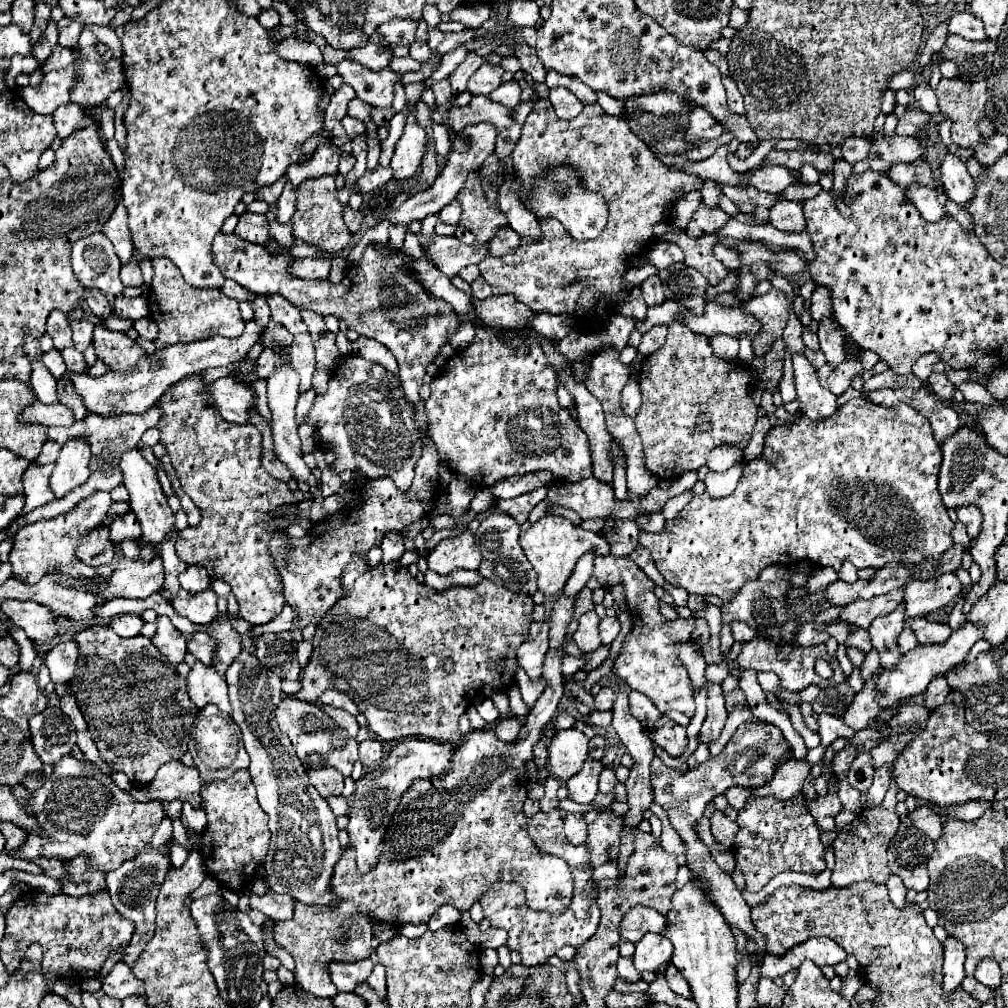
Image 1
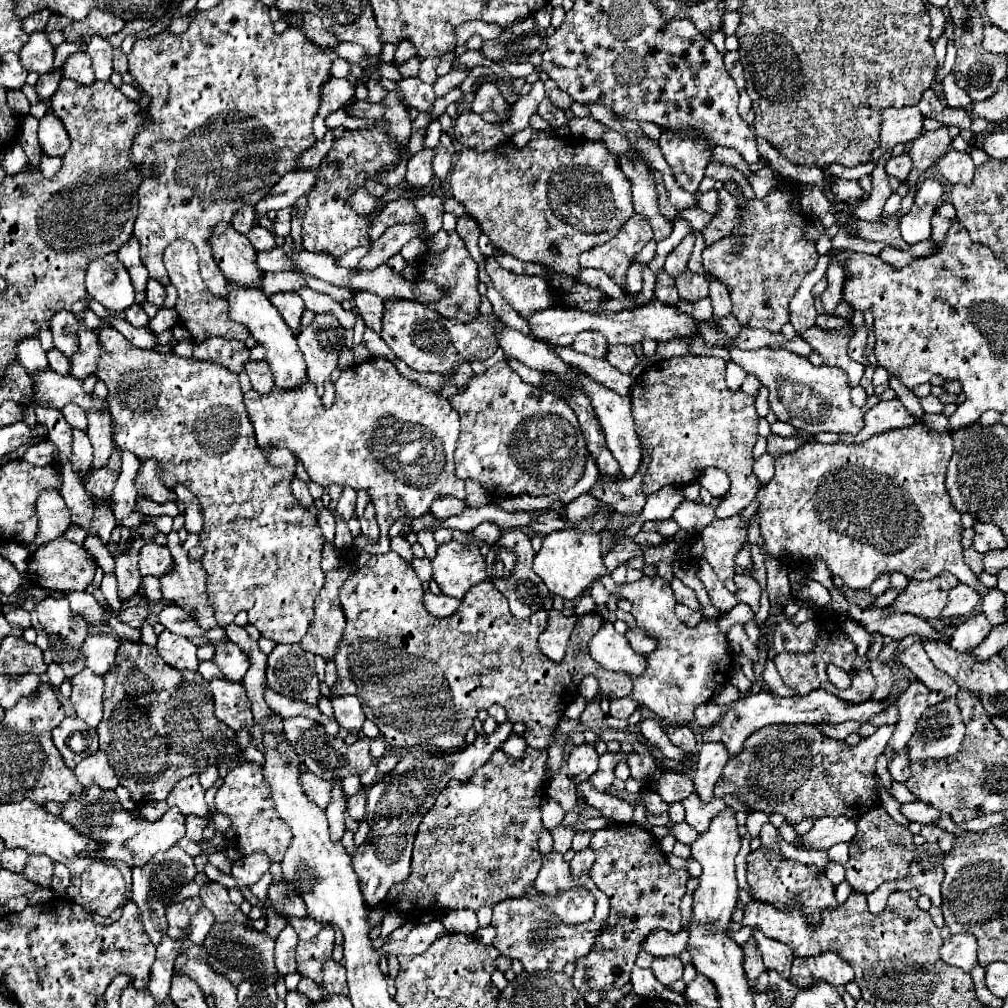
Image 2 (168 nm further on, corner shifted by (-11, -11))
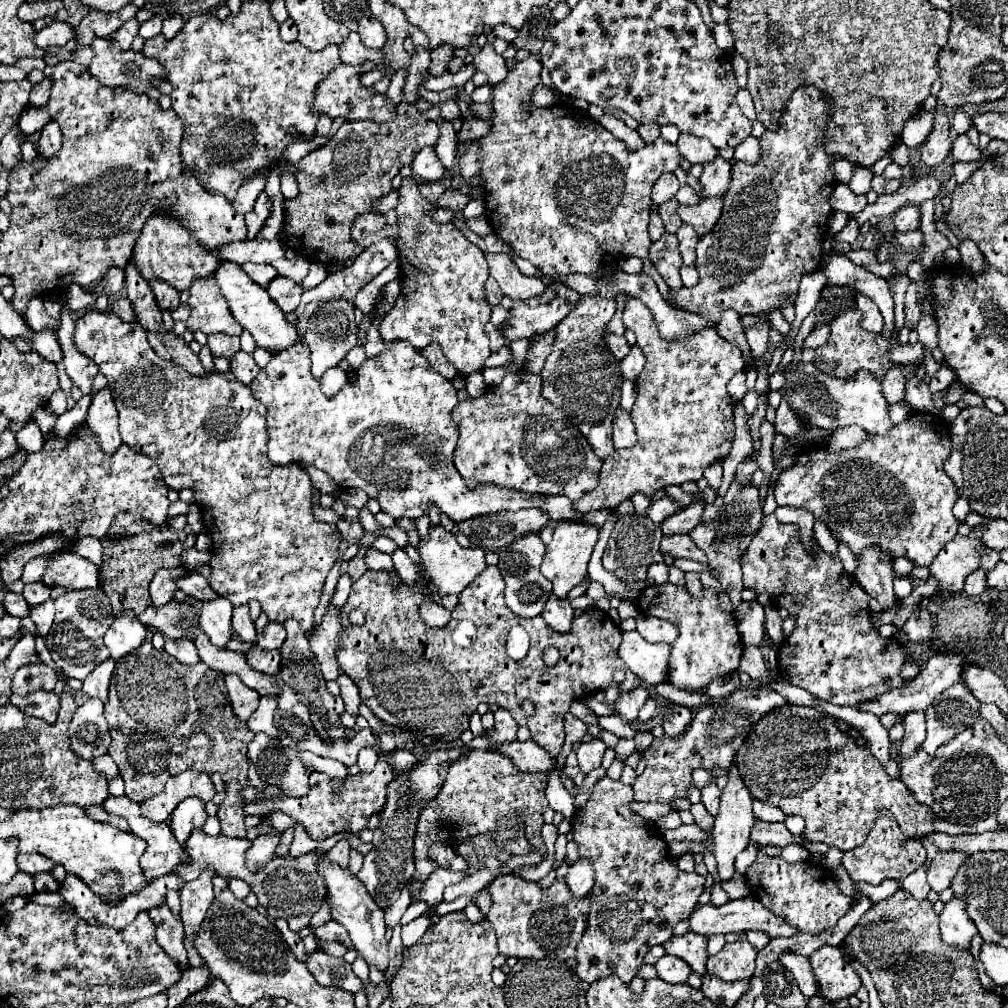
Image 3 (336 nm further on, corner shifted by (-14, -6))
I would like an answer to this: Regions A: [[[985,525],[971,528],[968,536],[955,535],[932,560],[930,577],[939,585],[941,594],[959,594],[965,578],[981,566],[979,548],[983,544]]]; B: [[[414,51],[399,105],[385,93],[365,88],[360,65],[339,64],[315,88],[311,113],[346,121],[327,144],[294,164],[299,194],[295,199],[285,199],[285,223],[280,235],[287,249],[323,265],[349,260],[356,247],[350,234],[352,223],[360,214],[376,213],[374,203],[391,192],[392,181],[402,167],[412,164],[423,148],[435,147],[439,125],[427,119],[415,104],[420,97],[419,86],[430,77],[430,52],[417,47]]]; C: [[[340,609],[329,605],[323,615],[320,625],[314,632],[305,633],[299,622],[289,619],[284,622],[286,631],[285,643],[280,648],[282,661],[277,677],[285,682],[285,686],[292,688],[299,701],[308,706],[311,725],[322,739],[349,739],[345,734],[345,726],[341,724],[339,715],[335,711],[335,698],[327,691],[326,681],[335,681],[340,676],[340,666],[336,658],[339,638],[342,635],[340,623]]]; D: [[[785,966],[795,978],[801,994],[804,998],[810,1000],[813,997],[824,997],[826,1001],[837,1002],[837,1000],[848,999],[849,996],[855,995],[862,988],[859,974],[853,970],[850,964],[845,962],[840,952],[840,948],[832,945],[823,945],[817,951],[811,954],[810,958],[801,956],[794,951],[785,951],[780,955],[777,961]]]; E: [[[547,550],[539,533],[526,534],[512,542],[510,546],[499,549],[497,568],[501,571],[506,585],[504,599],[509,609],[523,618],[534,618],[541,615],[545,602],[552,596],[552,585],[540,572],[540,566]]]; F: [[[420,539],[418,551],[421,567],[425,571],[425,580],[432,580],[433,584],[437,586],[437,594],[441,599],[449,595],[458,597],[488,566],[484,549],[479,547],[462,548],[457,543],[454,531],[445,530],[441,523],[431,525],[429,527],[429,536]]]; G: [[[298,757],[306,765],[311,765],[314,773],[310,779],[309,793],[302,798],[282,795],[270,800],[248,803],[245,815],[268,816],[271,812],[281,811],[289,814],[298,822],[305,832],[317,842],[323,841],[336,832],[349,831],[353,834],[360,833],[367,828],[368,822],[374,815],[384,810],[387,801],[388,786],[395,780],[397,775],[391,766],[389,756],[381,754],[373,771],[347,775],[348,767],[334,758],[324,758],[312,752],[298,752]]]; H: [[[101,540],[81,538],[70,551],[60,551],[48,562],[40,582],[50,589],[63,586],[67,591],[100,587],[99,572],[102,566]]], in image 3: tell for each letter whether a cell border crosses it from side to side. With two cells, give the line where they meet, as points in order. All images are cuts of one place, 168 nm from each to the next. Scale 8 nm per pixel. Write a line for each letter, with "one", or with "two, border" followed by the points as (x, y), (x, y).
A: one
B: two, border (396, 105), (395, 114), (389, 121), (379, 122), (371, 119), (346, 121)
C: two, border (309, 633), (307, 635), (309, 649), (318, 661), (319, 672), (325, 681)
D: two, border (809, 958), (812, 972), (823, 996)
E: one
F: one
G: two, border (314, 773), (321, 772), (327, 775), (333, 785), (339, 785), (347, 775)
H: two, border (70, 550), (86, 557), (99, 569)

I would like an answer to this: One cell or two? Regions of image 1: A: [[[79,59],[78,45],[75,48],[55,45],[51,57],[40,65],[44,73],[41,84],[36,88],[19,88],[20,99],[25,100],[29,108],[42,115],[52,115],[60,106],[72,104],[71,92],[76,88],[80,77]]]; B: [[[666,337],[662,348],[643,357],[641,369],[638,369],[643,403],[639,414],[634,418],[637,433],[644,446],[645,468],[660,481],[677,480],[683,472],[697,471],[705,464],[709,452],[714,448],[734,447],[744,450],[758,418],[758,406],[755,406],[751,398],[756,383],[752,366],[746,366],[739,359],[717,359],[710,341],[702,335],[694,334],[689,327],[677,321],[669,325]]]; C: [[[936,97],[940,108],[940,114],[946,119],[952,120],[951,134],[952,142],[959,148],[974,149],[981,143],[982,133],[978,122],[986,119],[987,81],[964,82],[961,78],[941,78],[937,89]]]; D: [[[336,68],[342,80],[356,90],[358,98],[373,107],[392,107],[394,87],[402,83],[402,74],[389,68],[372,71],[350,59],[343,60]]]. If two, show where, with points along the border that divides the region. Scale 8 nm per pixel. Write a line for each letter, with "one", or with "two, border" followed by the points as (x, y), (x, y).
A: two, border (72, 48), (72, 60), (68, 65), (44, 74)
B: one
C: one
D: one

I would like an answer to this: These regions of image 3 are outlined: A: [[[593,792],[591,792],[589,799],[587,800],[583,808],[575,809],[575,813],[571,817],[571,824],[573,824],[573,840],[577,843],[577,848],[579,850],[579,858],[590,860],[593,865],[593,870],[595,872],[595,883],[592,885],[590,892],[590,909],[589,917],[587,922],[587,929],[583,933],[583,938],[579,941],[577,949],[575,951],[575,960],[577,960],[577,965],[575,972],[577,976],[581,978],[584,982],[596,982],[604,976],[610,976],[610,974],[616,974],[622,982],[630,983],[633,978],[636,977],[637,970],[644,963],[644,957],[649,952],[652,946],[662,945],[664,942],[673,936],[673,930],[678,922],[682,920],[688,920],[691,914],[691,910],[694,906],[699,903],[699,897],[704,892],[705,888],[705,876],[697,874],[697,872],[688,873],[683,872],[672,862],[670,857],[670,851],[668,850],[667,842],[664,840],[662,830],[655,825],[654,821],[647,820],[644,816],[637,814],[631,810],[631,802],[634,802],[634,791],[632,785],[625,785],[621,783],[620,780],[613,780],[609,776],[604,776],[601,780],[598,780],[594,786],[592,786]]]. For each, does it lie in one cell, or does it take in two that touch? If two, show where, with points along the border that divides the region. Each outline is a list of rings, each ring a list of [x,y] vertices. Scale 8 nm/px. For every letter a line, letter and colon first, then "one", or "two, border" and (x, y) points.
A: one

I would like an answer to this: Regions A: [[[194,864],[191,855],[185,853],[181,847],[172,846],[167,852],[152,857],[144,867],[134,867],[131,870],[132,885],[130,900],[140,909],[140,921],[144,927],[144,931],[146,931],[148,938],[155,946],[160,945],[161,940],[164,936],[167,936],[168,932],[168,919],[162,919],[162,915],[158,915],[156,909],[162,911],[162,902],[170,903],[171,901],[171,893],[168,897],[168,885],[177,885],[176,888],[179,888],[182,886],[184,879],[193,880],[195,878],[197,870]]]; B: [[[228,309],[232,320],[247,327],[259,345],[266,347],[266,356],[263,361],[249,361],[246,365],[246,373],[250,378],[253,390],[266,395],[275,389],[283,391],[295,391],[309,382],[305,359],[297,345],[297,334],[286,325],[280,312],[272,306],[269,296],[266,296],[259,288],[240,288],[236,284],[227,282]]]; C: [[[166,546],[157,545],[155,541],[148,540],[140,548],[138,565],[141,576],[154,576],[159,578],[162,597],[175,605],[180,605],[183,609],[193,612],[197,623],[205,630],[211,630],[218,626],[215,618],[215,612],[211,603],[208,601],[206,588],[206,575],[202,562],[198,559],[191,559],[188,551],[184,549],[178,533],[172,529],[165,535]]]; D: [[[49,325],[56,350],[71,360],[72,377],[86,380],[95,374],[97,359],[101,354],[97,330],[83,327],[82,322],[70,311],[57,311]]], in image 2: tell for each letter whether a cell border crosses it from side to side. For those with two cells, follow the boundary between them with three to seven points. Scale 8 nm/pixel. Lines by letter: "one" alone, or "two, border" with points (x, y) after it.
A: one
B: two, border (264, 361), (271, 369), (272, 381), (275, 387)
C: two, border (166, 546), (171, 555), (171, 567), (166, 573), (158, 577)
D: two, border (82, 325), (76, 331), (78, 343), (71, 359)

